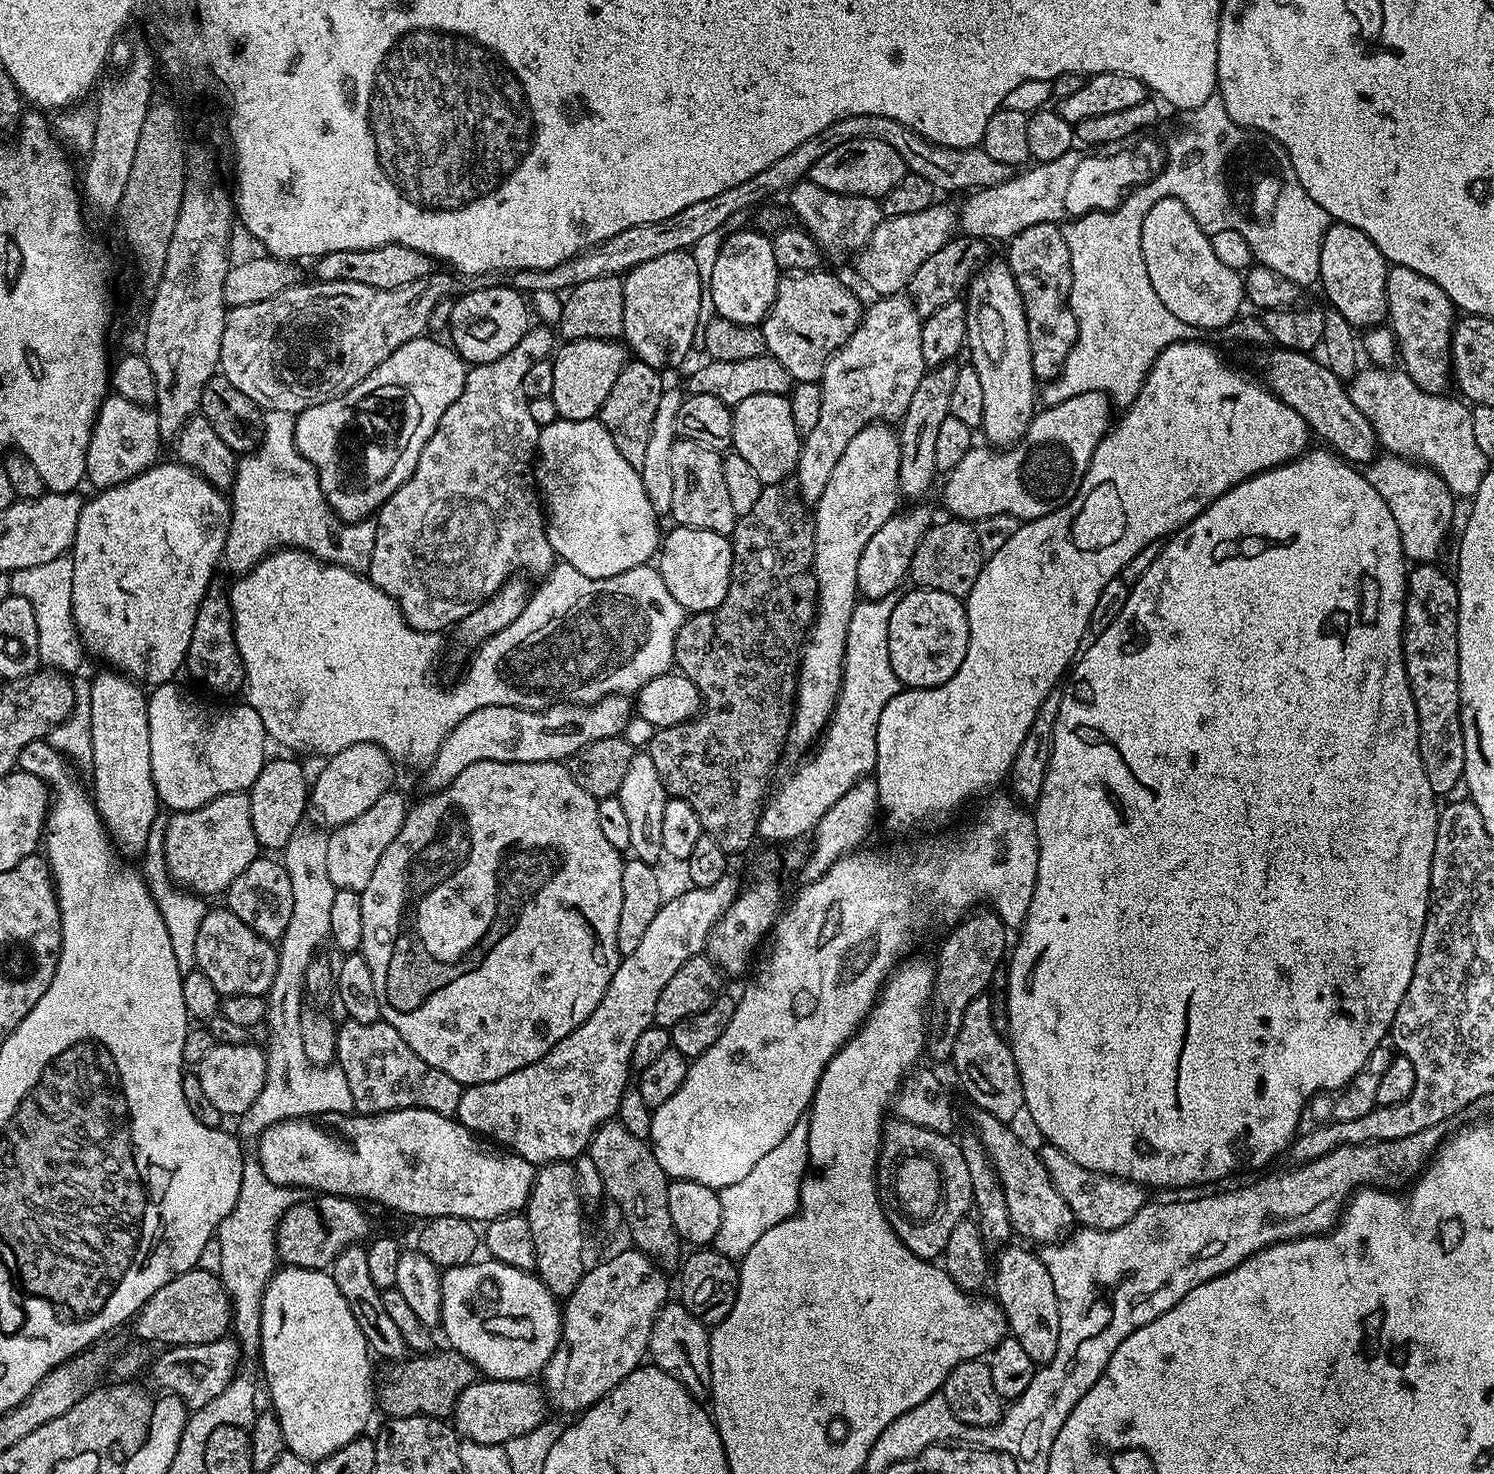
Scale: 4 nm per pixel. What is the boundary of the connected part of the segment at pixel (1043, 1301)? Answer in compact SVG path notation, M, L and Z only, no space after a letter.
M1008 1246L994 1260L994 1299L1008 1320L1011 1339L1017 1340L1026 1350L1026 1355L1037 1366L1043 1366L1058 1354L1058 1334L1060 1333L1060 1315L1058 1314L1058 1294L1054 1294L1054 1282L1050 1270L1040 1260L1035 1251Z

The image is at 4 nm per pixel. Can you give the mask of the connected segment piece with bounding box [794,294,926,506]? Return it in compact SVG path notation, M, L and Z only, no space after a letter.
M897 294L873 301L869 308L867 305L863 309L855 334L824 365L824 374L818 381L822 390L822 410L814 430L810 430L810 434L803 437L794 473L794 483L800 490L800 497L809 506L815 506L822 498L822 490L826 490L826 482L830 482L830 474L834 474L834 466L838 466L842 450L850 446L850 438L854 438L858 430L870 423L899 421L900 417L906 414L910 397L914 395L918 382L922 382L926 371L922 358L922 318L914 310L911 300L907 295Z

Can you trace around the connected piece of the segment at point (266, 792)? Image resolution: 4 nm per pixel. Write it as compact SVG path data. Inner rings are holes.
M269 759L258 778L253 782L250 791L250 820L254 822L254 834L261 849L282 850L290 842L290 834L305 819L304 811L310 808L310 776L296 760Z

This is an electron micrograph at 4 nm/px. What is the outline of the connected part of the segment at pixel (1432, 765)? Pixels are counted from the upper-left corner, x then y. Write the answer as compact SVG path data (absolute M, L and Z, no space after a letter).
M1420 562L1409 571L1408 574L1408 590L1404 597L1404 665L1406 666L1406 674L1410 682L1410 690L1414 698L1414 706L1418 714L1418 726L1420 727L1420 757L1422 758L1422 766L1426 770L1426 778L1430 778L1430 790L1434 790L1434 794L1438 798L1447 798L1451 788L1464 779L1464 767L1466 766L1466 746L1464 745L1464 731L1462 730L1462 722L1460 721L1460 659L1458 658L1458 590L1456 589L1455 579L1451 575L1448 576L1437 565L1432 562Z

